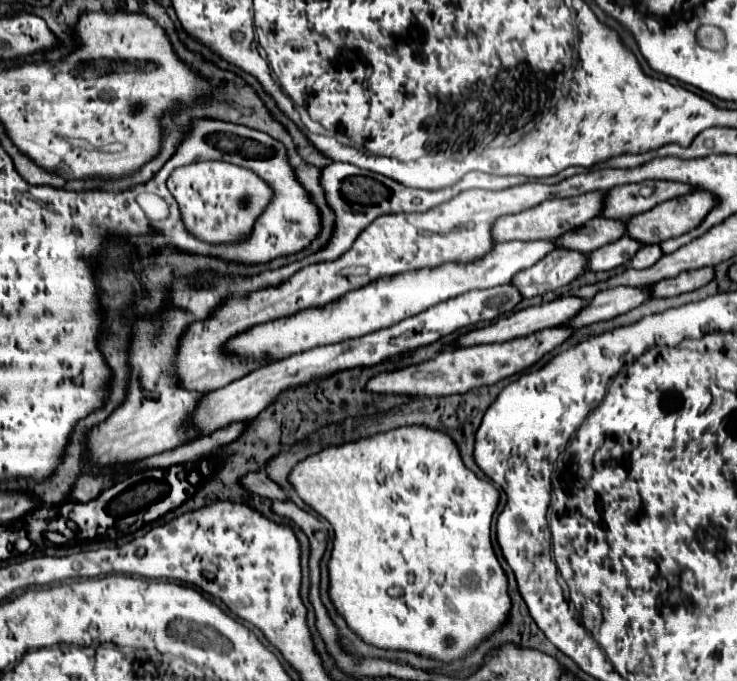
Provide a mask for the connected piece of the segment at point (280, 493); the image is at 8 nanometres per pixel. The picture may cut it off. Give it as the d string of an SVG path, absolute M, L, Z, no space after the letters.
M250 472L242 478L242 484L244 488L248 488L250 492L258 496L266 496L270 500L282 500L282 502L288 500L286 492L276 482L272 482L266 472Z

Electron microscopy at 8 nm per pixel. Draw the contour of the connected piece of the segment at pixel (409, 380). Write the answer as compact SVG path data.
M554 326L546 330L538 330L538 334L520 336L508 342L496 342L496 344L478 344L478 346L466 346L458 350L448 350L438 354L430 362L422 362L418 366L408 366L402 370L386 372L374 376L366 388L370 392L378 394L414 394L414 396L448 396L448 394L462 394L472 388L490 386L496 384L502 378L508 378L524 368L530 368L536 364L544 354L558 348L564 340L568 340L574 334L574 328L570 326Z

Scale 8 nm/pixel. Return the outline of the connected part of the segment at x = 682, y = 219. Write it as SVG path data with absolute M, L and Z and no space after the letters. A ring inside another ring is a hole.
M706 190L692 192L692 194L686 194L686 196L680 196L680 198L672 198L668 202L658 204L656 208L644 212L644 214L630 218L628 220L628 236L636 238L644 244L660 244L668 238L676 238L676 236L682 236L682 234L694 230L708 216L708 212L714 210L716 204L718 204L718 198L710 192L706 192Z

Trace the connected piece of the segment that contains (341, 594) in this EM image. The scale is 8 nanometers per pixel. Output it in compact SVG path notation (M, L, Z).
M404 426L404 428L388 430L388 432L370 436L370 438L362 438L362 440L346 444L346 446L326 448L324 452L318 452L318 454L302 460L292 470L290 482L292 482L294 490L298 492L298 496L308 506L312 506L318 514L322 514L334 528L334 550L332 550L332 556L328 562L330 596L332 596L338 612L346 618L350 628L358 636L362 636L364 642L374 644L378 648L386 648L386 650L410 650L410 652L424 654L428 658L450 662L450 660L458 660L464 654L468 654L482 638L486 638L490 632L498 630L500 624L504 622L504 618L508 616L510 598L508 598L508 590L506 590L506 576L504 576L504 570L500 568L500 564L494 556L492 544L490 544L490 522L492 522L492 514L496 510L500 492L494 488L492 482L480 480L470 470L464 468L458 448L454 446L454 442L450 442L450 438L446 438L446 434L442 434L438 430L430 430L426 426Z

